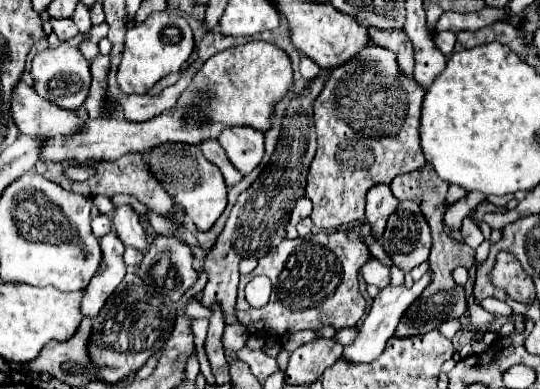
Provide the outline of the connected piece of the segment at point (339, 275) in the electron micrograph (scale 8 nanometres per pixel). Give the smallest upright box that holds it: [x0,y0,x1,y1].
[235,223,371,337]

